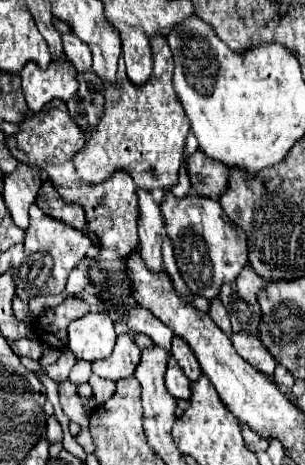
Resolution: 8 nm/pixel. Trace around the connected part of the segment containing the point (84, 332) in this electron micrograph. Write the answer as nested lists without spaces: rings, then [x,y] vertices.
[[[92,311],[68,327],[68,349],[78,359],[106,359],[114,349],[114,343],[114,319],[108,313]]]

